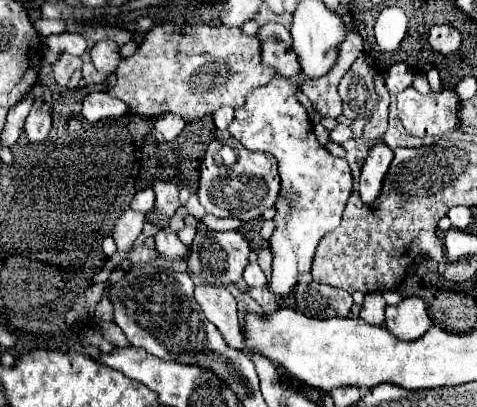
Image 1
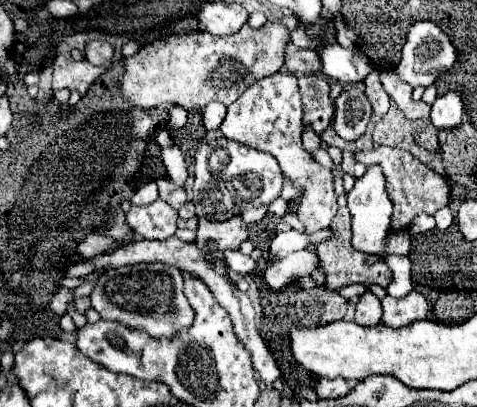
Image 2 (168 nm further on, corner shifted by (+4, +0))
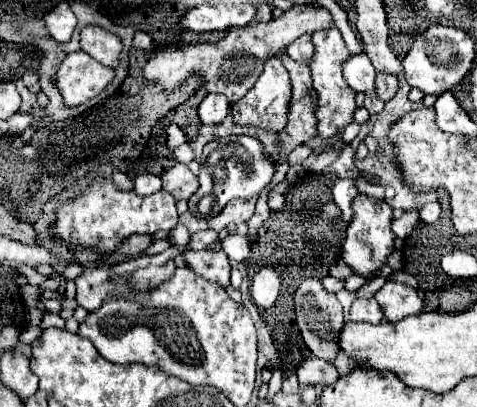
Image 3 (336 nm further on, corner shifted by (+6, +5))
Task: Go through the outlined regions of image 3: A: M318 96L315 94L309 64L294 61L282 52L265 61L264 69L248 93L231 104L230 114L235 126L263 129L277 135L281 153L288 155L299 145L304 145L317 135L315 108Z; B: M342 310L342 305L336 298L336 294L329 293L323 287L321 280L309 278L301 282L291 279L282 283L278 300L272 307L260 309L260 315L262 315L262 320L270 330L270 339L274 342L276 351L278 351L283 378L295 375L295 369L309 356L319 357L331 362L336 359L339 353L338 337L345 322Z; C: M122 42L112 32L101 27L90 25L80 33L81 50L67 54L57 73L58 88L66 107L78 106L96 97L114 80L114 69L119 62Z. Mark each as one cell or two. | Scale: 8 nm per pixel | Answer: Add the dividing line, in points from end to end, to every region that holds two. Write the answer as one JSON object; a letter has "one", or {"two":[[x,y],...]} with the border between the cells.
{"A":{"two":[[279,56],[289,75],[291,92],[288,119],[285,126],[277,134]]},"B":{"two":[[302,282],[293,293],[295,322],[303,342],[312,355]]},"C":{"two":[[80,50],[84,50],[99,62],[113,69]]}}

